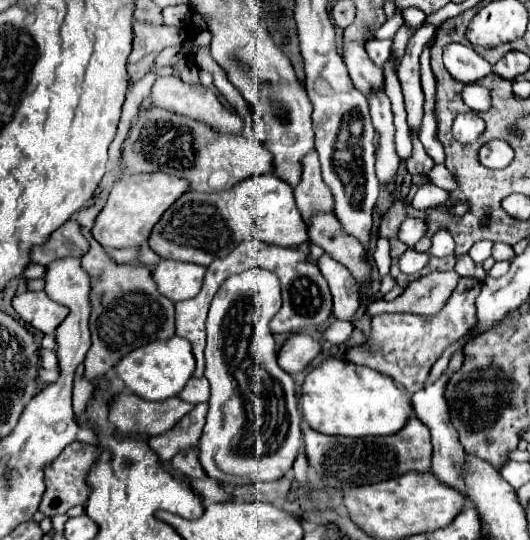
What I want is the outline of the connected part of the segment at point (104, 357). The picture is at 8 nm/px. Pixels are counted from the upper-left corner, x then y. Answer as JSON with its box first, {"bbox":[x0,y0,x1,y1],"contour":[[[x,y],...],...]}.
{"bbox":[73,203,174,381],"contour":[[[99,203],[85,207],[73,216],[73,220],[82,225],[82,233],[90,243],[90,251],[82,257],[82,269],[90,275],[90,333],[92,347],[86,353],[84,367],[86,379],[92,381],[98,375],[112,371],[116,361],[124,353],[132,351],[150,341],[162,341],[174,335],[174,303],[164,299],[156,291],[156,283],[146,265],[116,263],[104,247],[100,247],[92,237],[90,230],[99,211]]]}

